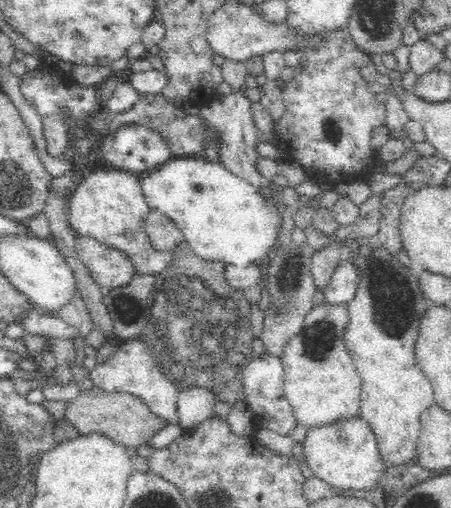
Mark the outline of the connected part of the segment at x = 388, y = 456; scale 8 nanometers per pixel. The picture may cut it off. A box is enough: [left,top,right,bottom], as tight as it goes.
[344,240,435,468]

